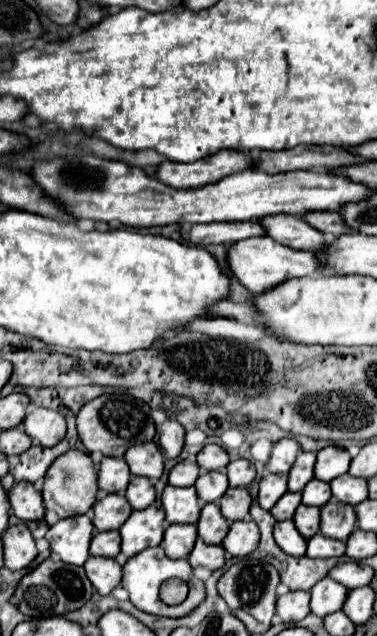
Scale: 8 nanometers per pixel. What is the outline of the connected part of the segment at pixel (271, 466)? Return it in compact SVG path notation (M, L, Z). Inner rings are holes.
M288 437L288 439L278 441L272 449L272 457L270 457L266 469L270 473L288 473L300 451L302 451L302 447L296 439Z

